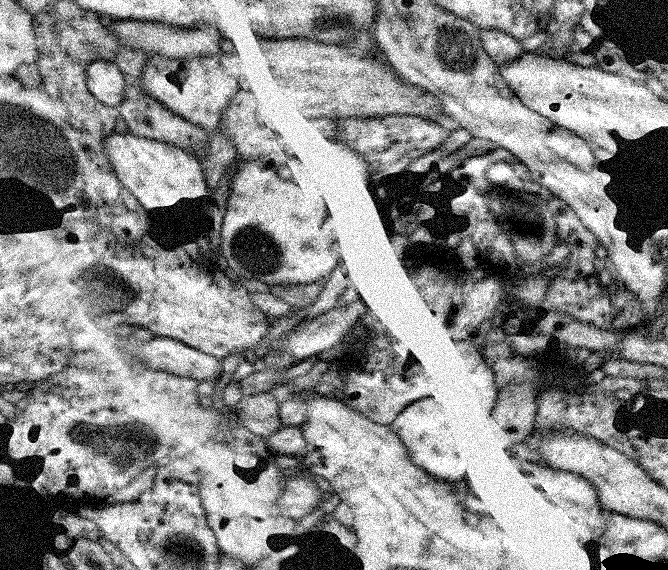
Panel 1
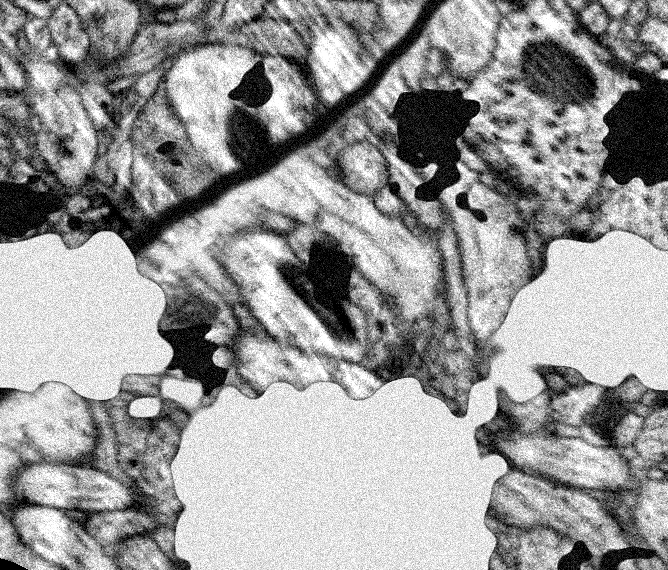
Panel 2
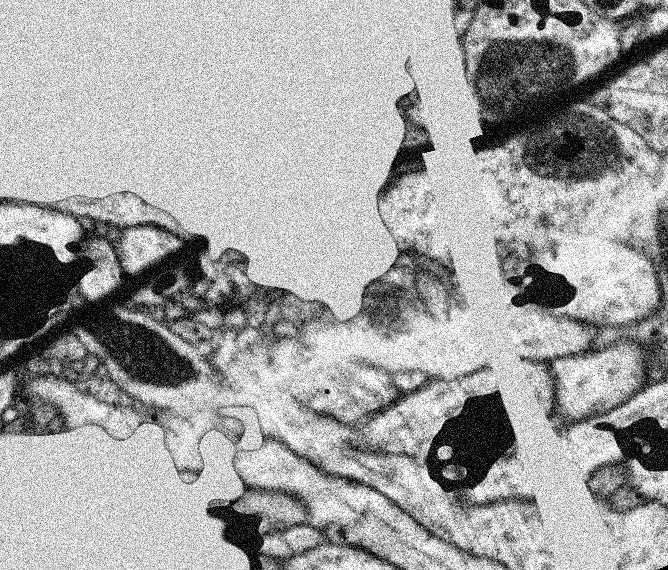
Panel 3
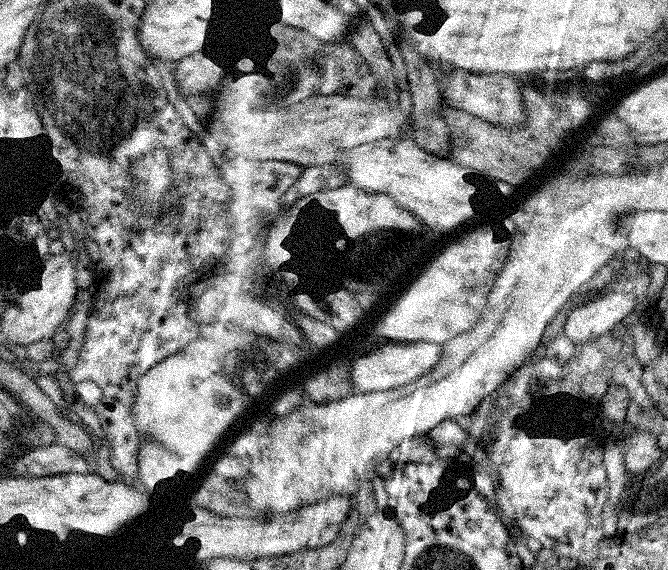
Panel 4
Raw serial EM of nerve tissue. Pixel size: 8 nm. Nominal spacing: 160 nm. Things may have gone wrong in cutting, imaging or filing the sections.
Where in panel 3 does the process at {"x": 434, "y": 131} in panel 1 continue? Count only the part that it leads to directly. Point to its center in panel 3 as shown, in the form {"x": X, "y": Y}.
{"x": 343, "y": 390}

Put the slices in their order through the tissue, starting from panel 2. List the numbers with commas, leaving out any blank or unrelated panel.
2, 4, 1, 3

